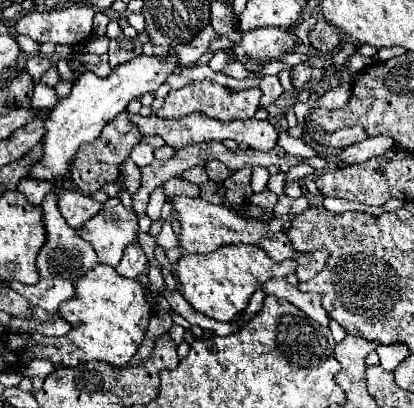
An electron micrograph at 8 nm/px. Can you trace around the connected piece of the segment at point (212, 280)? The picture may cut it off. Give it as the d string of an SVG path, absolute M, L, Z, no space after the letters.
M236 243L218 247L216 251L204 255L182 255L172 265L172 271L178 277L178 291L198 313L222 323L230 323L246 309L248 299L258 287L272 277L286 277L288 273L294 273L294 267L294 259L274 263L260 247Z

